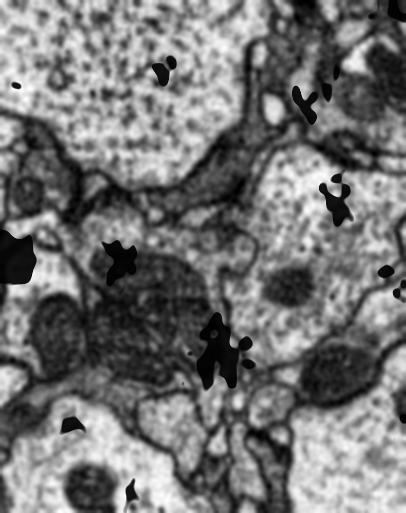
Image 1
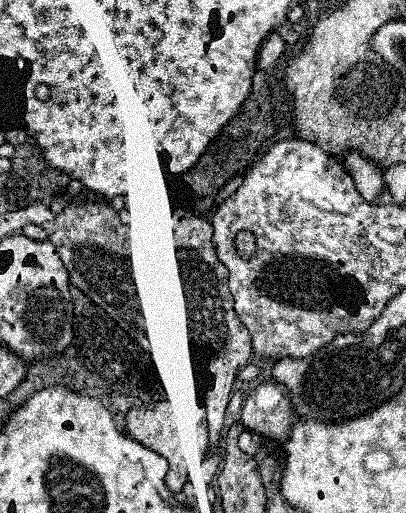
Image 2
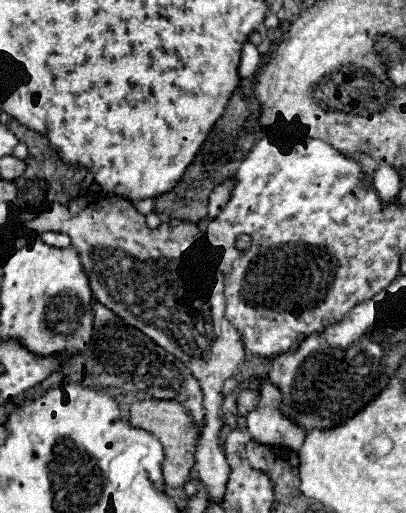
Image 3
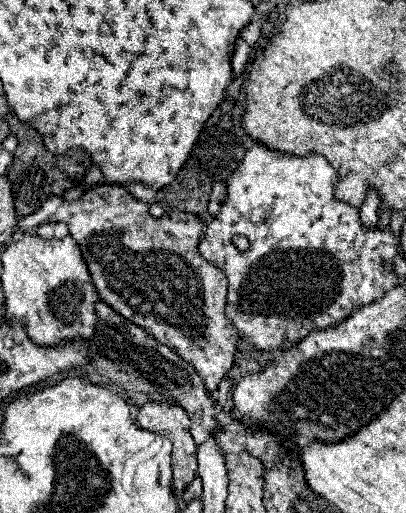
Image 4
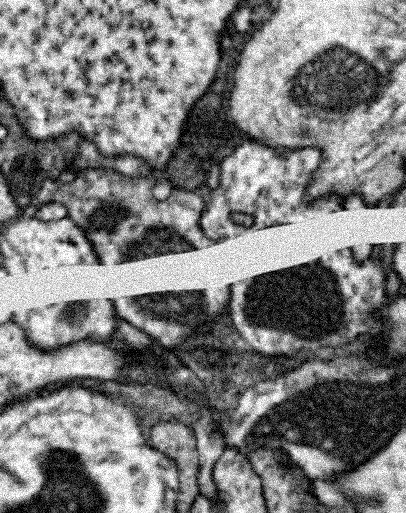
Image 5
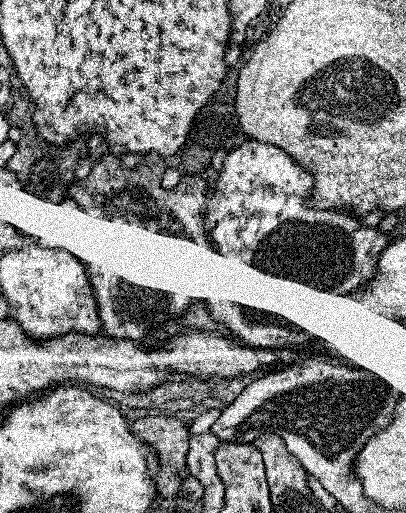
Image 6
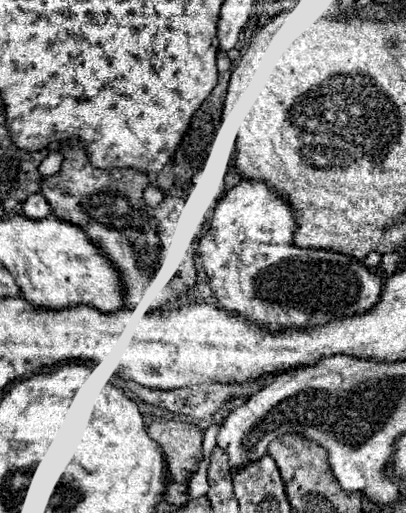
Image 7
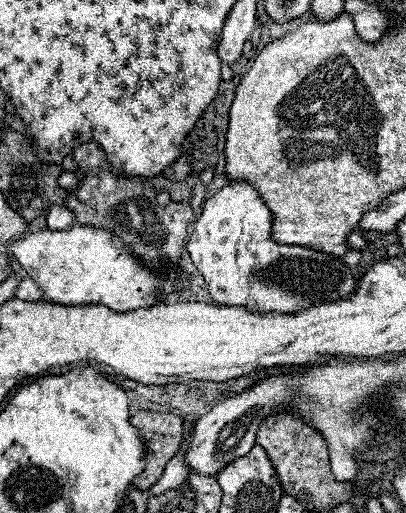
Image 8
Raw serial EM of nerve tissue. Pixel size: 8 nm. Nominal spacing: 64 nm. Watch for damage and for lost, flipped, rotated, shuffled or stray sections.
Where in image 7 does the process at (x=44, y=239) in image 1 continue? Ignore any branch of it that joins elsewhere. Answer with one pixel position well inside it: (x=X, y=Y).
(x=37, y=206)

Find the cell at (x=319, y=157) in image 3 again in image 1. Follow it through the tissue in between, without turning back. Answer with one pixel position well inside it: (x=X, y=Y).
(x=326, y=232)

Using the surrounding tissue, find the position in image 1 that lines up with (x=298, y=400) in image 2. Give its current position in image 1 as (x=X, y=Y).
(x=297, y=400)

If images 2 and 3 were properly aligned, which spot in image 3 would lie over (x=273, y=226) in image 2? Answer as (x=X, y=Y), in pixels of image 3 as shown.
(x=275, y=222)

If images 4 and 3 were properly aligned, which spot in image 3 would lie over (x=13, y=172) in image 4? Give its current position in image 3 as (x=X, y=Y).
(x=20, y=178)

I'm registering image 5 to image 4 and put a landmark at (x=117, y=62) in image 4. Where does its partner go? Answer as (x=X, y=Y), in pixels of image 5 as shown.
(x=107, y=43)

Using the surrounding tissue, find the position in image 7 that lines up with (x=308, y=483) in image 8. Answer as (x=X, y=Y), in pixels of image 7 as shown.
(x=317, y=492)

